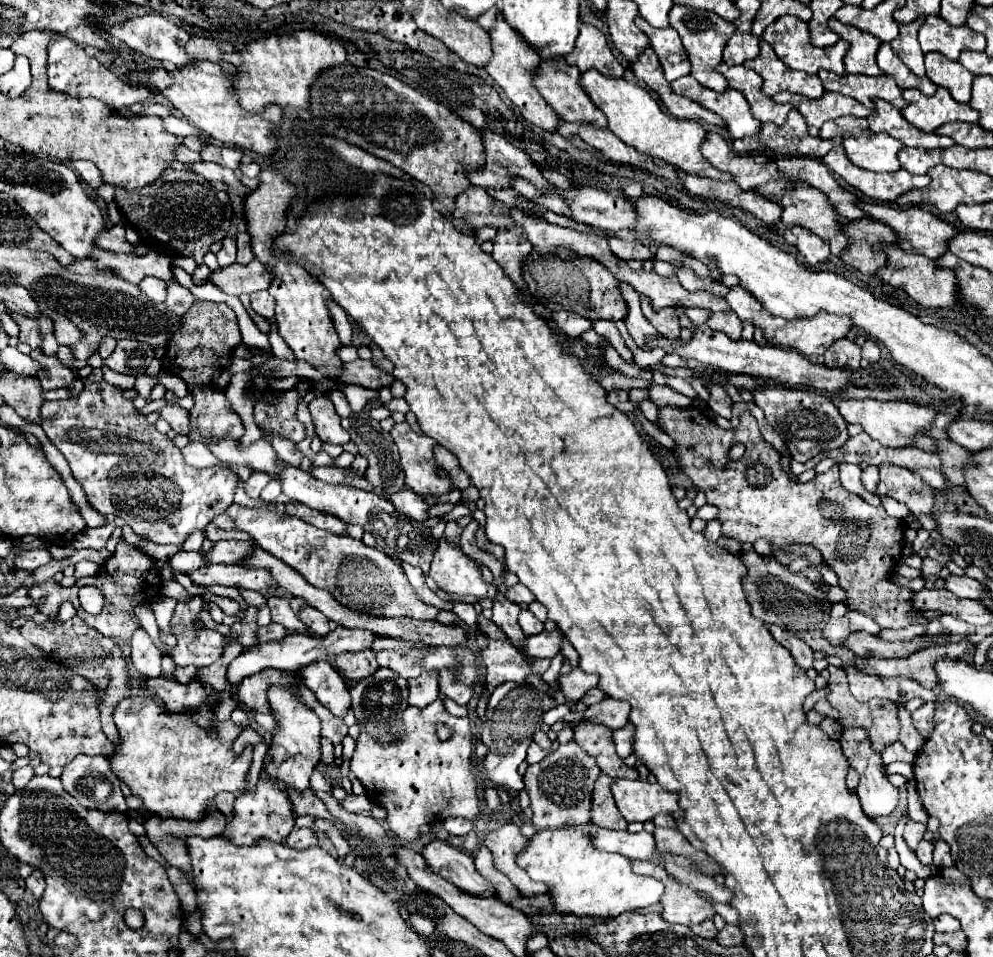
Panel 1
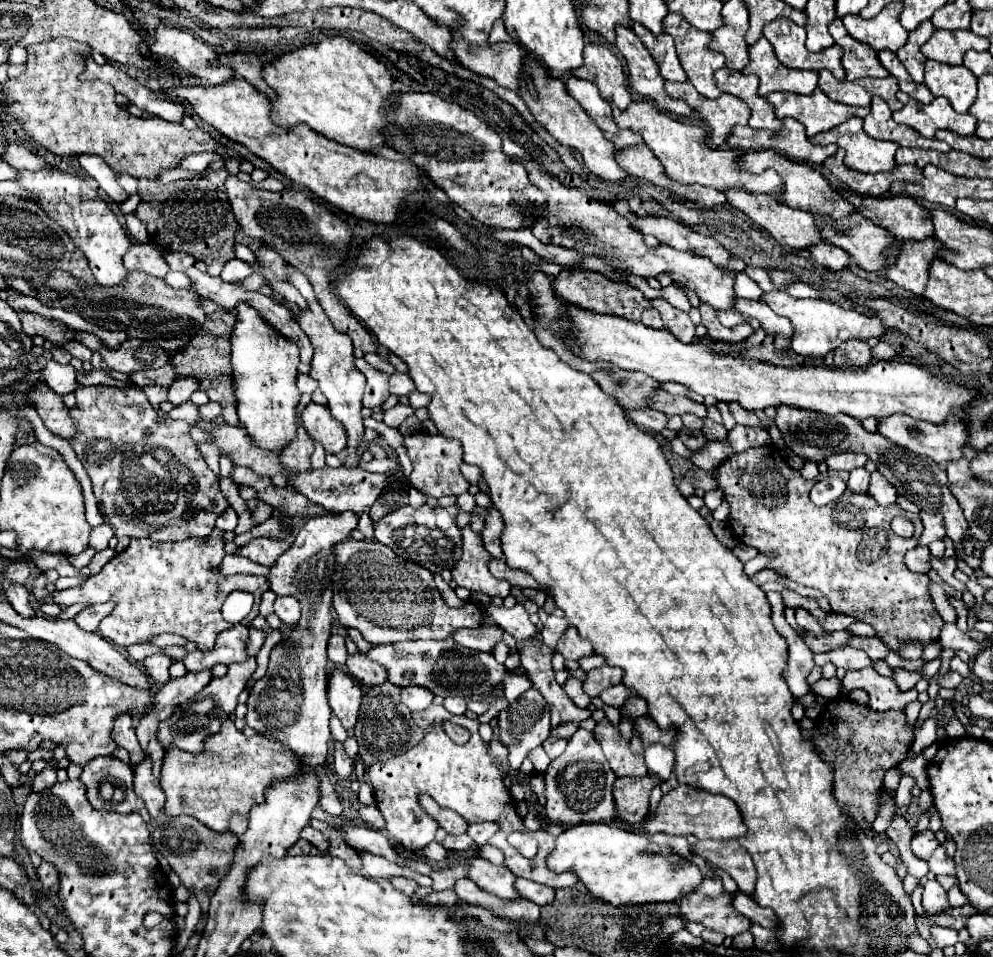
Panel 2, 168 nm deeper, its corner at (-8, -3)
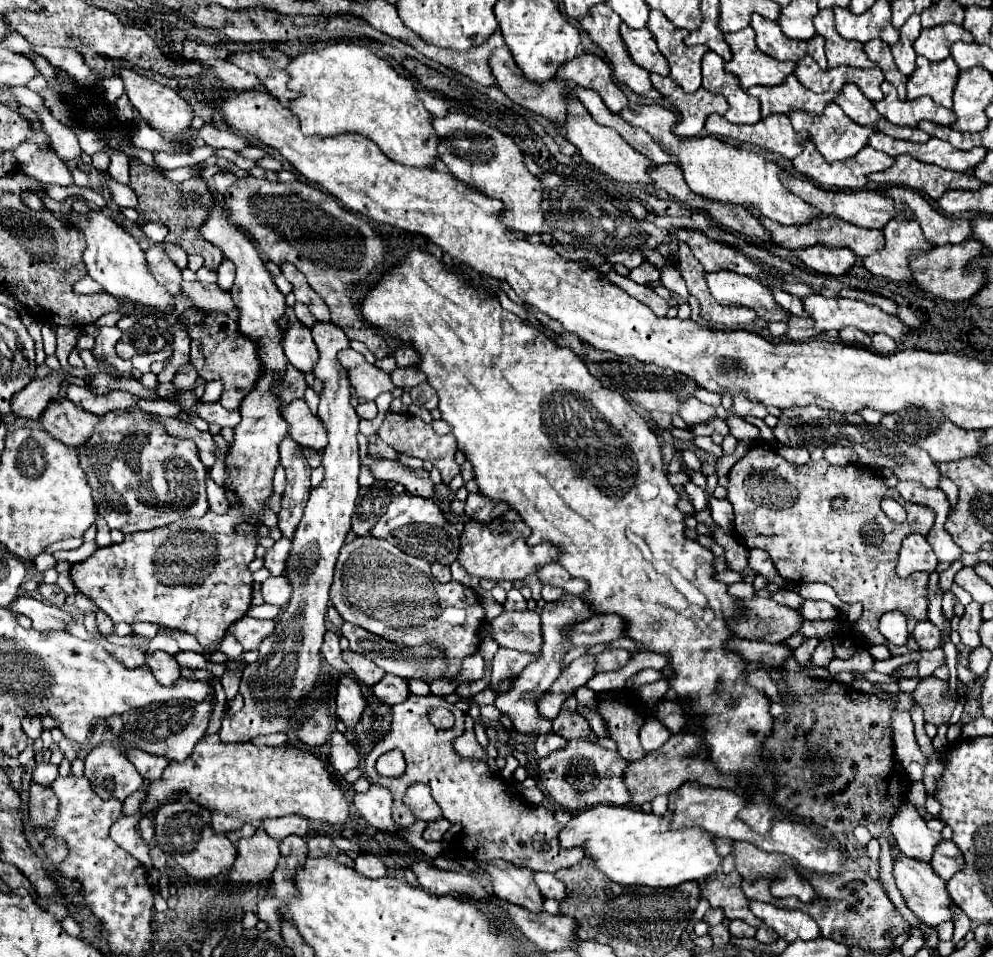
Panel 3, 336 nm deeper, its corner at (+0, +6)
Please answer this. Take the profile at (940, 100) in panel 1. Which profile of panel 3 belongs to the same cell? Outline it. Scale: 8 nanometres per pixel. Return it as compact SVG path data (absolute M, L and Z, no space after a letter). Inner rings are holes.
M887 81L881 87L883 87L883 93L885 93L885 99L875 103L875 109L887 121L891 121L895 125L917 127L917 123L923 121L923 119L933 121L937 125L949 125L955 119L951 109L945 109L945 107L937 105L929 97L921 97L921 99L913 99L913 101L899 101L893 87Z

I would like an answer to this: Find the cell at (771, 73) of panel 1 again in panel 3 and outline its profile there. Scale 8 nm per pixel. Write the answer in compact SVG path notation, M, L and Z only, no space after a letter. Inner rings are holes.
M753 27L727 33L725 39L733 51L733 59L725 63L725 71L737 75L745 91L753 85L779 85L795 71L795 63L777 63L777 59L761 55L755 43Z

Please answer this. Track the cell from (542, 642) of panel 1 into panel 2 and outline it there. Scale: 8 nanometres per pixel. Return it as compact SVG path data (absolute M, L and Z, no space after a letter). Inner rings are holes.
M573 626L567 628L563 642L557 646L557 652L561 652L565 656L565 660L579 660L579 658L587 658L587 656L595 654L589 640L581 640L581 636L577 634L577 630Z

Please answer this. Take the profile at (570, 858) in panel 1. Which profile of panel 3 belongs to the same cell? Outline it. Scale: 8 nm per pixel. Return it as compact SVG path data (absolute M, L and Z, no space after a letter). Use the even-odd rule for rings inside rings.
M597 805L579 815L573 815L571 821L559 833L559 843L563 849L583 847L587 857L595 861L595 867L613 883L619 885L647 885L647 887L677 887L685 881L699 881L709 877L721 867L721 857L715 851L713 835L693 829L671 829L669 827L669 811L661 817L653 813L645 813L633 807L613 807L613 805Z

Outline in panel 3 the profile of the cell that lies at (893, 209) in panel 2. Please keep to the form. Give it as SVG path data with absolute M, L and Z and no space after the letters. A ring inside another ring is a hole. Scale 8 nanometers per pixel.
M887 187L881 193L889 195L895 201L897 211L911 211L915 221L921 225L925 239L931 245L961 243L971 237L969 221L957 215L943 215L937 211L921 193L907 187Z

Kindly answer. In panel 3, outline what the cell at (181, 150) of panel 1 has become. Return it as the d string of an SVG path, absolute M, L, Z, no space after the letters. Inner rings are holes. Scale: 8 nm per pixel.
M215 173L215 175L213 175L215 191L217 191L217 193L225 193L235 179L237 179L237 177L235 177L233 173Z

